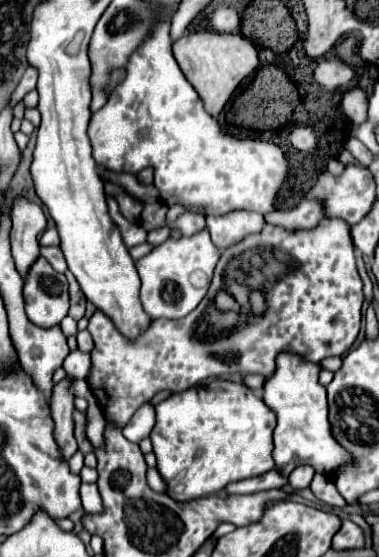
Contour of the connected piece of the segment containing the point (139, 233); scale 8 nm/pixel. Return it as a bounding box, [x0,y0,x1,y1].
[106,196,147,249]

